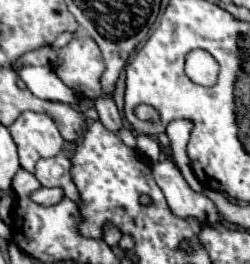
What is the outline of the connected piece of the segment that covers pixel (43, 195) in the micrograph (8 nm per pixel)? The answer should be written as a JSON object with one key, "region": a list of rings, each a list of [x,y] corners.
{"region":[[[39,188],[31,194],[31,200],[37,204],[43,204],[43,206],[57,204],[61,198],[63,198],[63,192],[59,188]]]}

